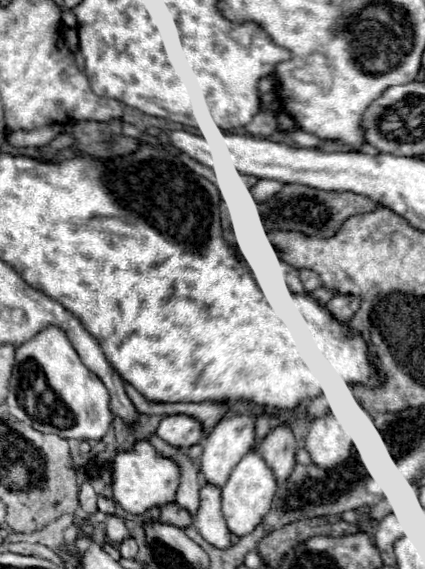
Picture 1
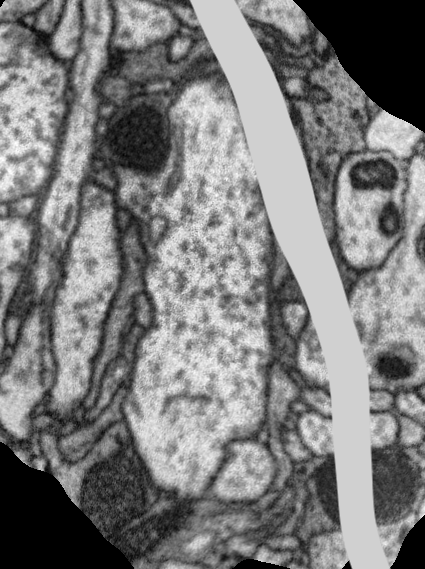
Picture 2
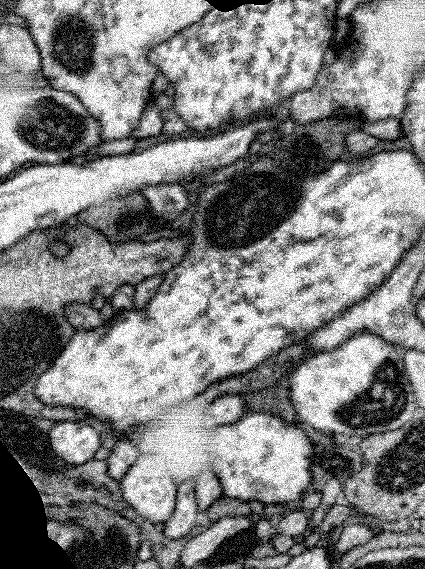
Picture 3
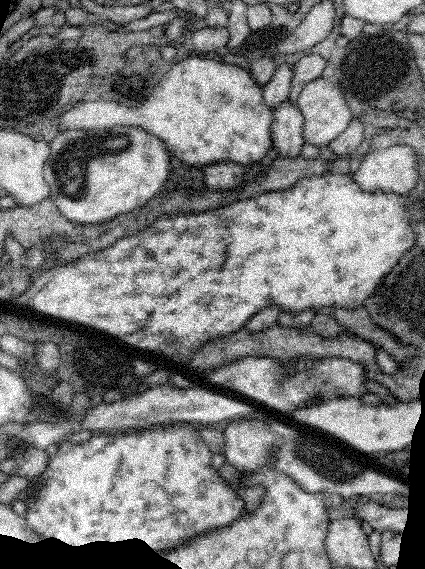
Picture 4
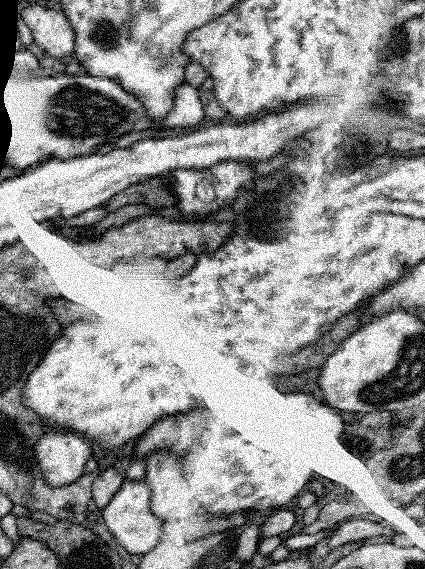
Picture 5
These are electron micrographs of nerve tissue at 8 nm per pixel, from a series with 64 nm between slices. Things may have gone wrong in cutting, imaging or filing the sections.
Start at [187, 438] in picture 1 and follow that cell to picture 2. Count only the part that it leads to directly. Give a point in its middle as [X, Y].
[294, 313]

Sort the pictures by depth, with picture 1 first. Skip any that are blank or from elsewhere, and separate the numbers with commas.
1, 3, 5, 4, 2

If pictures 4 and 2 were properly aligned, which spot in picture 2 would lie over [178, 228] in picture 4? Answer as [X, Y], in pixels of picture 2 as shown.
[261, 266]

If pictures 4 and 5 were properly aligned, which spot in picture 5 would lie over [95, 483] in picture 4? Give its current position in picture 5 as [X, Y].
[319, 43]

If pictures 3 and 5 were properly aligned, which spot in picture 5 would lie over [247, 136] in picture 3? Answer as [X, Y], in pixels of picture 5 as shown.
[282, 131]

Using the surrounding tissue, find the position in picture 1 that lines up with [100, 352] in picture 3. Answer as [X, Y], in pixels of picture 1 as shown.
[333, 332]

